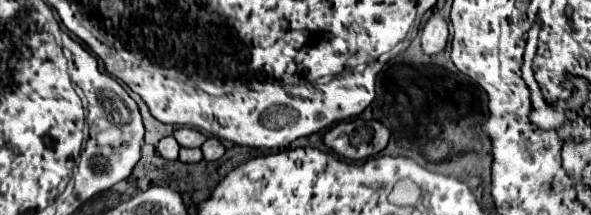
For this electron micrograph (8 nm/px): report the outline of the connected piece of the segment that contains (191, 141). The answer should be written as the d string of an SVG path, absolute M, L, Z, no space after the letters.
M178 128L174 132L174 138L184 148L200 148L206 142L206 136L202 132L198 132L198 130L192 130L192 128Z

